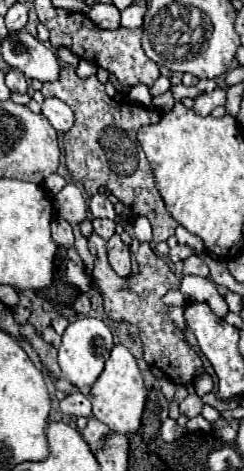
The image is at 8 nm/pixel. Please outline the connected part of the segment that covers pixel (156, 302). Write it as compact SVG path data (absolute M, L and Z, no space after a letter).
M93 233L89 237L89 249L95 257L93 275L95 275L97 285L103 291L103 305L105 305L107 317L113 321L125 321L125 323L137 325L139 333L143 335L145 361L149 365L157 367L159 371L163 371L165 377L169 381L173 381L175 385L191 385L195 377L205 373L205 369L203 369L203 363L201 363L199 355L195 353L195 349L185 341L183 331L169 319L169 307L163 303L163 295L167 291L179 289L179 281L171 273L169 265L159 255L153 253L149 243L141 243L141 247L137 251L139 273L133 277L121 279L109 265L105 239L101 239L99 235Z

